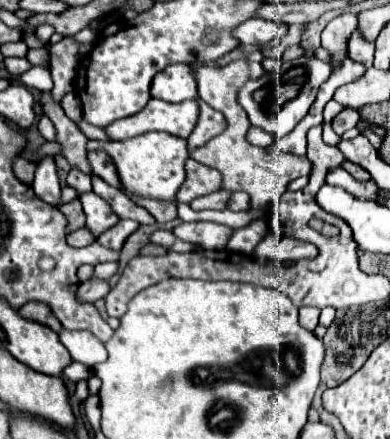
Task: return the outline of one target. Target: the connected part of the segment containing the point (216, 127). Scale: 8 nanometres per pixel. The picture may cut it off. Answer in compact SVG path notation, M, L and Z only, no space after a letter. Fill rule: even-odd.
M198 99L198 103L200 103L200 119L198 119L198 125L194 127L192 135L188 137L188 149L196 149L196 147L204 145L206 141L220 135L226 129L226 119L222 113L218 113L216 109L212 109L210 105L206 105L200 99Z

